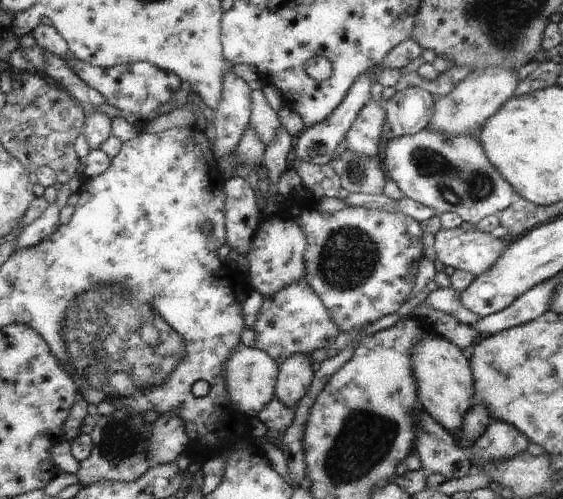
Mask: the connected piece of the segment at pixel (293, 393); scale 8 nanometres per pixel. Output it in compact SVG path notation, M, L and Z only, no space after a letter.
M301 353L290 356L282 362L278 374L276 397L290 409L295 409L299 400L307 396L313 382L313 363L311 355Z

